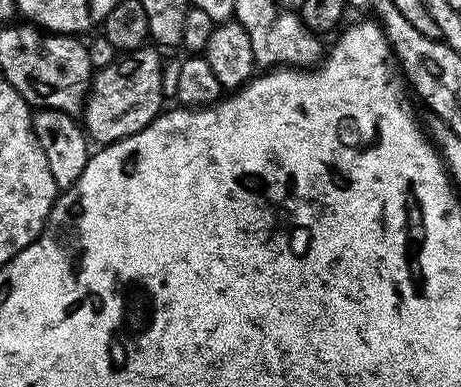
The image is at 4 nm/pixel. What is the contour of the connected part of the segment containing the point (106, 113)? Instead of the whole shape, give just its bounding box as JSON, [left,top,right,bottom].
[80,47,164,146]

